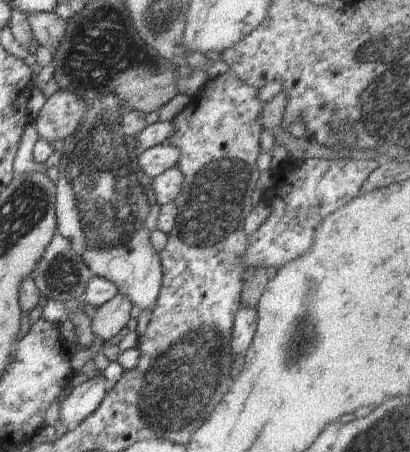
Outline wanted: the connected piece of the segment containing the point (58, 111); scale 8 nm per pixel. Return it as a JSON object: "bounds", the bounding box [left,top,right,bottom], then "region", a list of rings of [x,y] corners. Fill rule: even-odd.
{"bounds":[34,89,85,144],"region":[[[59,89],[46,99],[45,104],[34,120],[40,137],[50,144],[65,139],[75,133],[82,120],[85,100],[66,89]]]}

